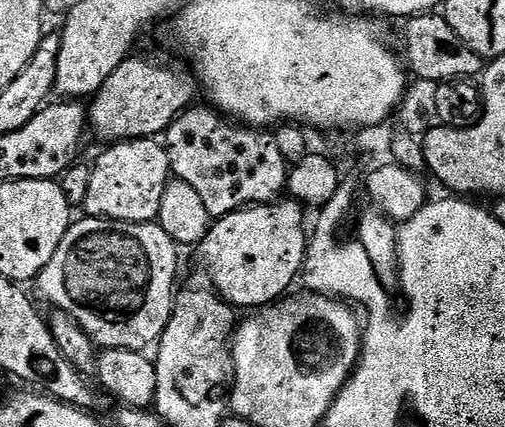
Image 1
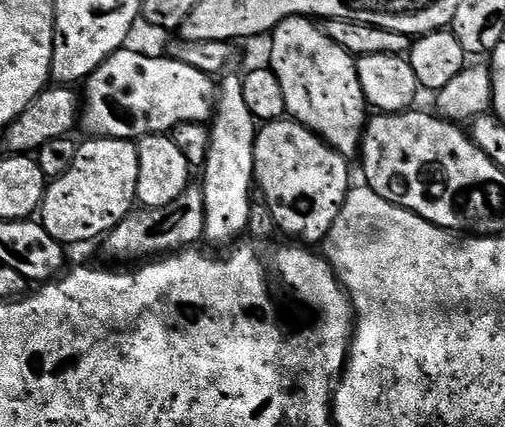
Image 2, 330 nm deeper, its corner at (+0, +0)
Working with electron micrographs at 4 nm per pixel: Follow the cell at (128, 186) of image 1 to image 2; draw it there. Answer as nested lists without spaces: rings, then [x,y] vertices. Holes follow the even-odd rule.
[[[98,136],[85,139],[80,144],[78,154],[74,158],[74,166],[62,174],[62,178],[51,181],[45,187],[44,200],[40,203],[38,223],[44,227],[46,234],[54,238],[59,244],[71,246],[71,244],[84,244],[87,240],[96,240],[107,237],[112,229],[134,211],[138,201],[138,150],[131,140],[119,140],[109,136]]]

